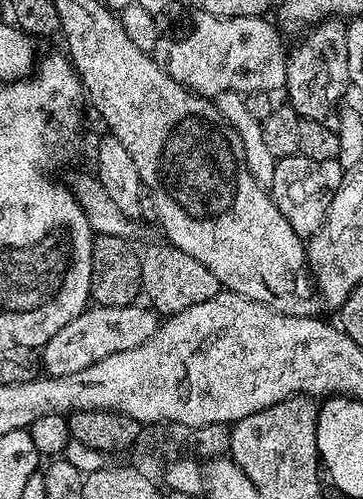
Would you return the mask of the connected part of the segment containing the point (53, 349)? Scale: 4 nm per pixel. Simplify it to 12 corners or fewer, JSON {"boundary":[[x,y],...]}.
{"boundary":[[87,307],[40,349],[48,376],[152,338],[159,313]]}

